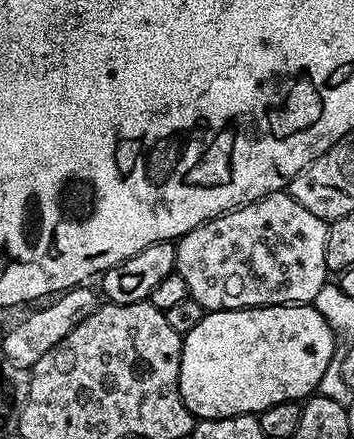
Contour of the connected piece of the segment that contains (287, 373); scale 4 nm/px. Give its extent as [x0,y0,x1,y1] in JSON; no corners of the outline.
[179,305,337,420]

